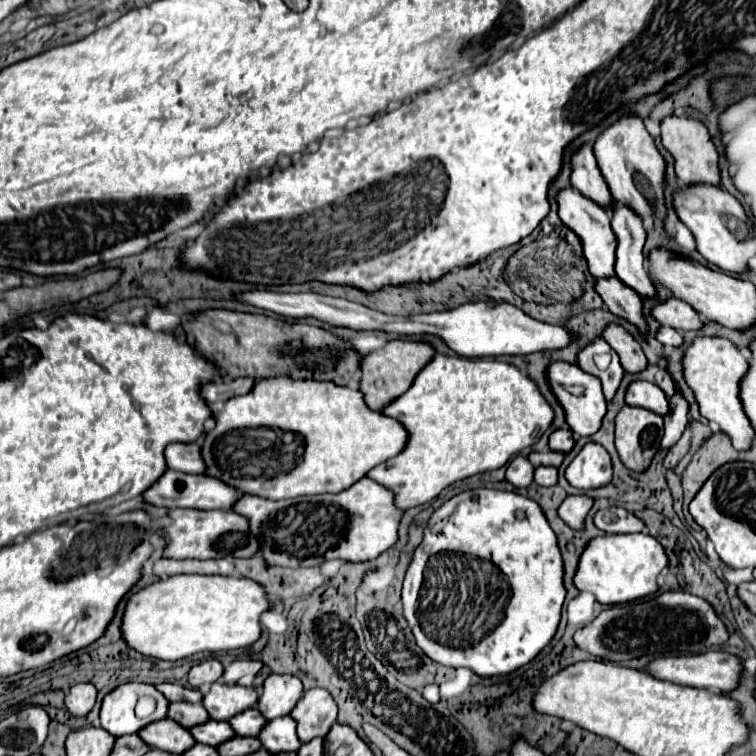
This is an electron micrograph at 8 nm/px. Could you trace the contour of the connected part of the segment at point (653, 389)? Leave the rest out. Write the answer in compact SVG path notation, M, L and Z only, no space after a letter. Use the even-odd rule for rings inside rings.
M632 382L628 386L628 392L626 392L626 404L630 406L638 406L638 408L646 408L650 412L656 412L660 416L666 416L670 410L668 406L668 398L666 394L656 386L656 384L650 384L650 382Z

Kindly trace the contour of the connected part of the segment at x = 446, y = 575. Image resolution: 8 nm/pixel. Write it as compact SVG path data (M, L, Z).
M488 488L462 492L432 514L402 588L404 618L424 654L442 666L470 668L480 678L506 676L532 662L554 638L564 598L564 562L542 508L520 494Z

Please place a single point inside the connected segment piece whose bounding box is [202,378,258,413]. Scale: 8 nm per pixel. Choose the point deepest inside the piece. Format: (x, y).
(216, 393)

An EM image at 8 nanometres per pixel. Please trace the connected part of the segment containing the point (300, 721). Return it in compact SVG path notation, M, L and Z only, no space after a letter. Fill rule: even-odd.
M314 688L304 692L290 716L298 724L300 742L310 742L314 738L324 738L330 726L336 722L338 706L328 690Z

